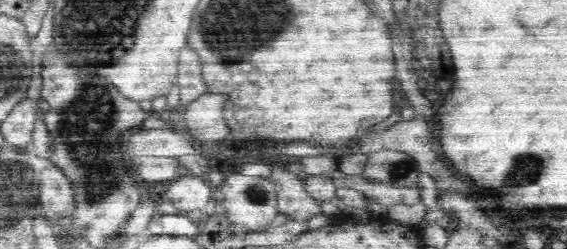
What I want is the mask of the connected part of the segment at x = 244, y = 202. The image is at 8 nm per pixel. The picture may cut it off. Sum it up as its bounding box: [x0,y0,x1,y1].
[215,173,277,231]

